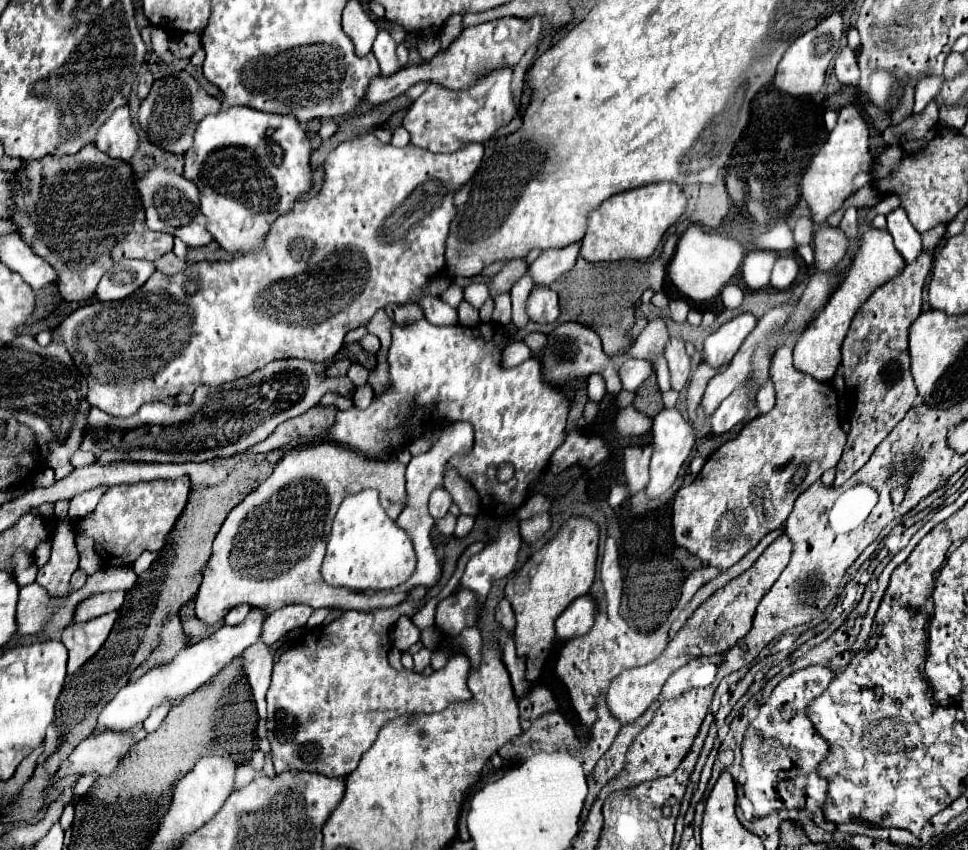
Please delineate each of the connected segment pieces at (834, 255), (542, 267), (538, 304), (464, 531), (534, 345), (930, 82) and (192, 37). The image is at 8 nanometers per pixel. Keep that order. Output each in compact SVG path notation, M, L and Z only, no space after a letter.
M821 226L815 232L815 266L819 270L833 270L847 254L849 240L837 226Z
M569 244L567 248L559 250L545 250L531 266L529 274L535 284L549 284L549 278L559 278L561 274L569 272L579 256L579 244Z
M535 286L527 300L527 314L533 322L539 324L555 322L559 316L559 304L555 292L547 286Z
M461 514L459 520L457 520L457 528L455 528L455 536L463 538L471 532L471 528L475 526L475 518L473 516L467 516L467 514Z
M527 334L521 342L525 342L533 352L539 352L541 348L543 348L543 344L545 344L545 334Z
M925 76L923 80L919 80L917 88L915 88L915 108L913 112L921 112L931 100L935 100L935 96L941 92L945 78L943 76Z
M197 32L186 33L179 40L169 40L169 50L181 58L189 59L201 46L201 34Z

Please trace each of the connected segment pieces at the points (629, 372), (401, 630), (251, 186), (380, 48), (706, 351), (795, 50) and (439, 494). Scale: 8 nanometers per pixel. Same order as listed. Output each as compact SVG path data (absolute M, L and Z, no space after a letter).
M621 364L619 368L619 378L621 378L621 384L625 390L631 390L635 392L641 382L651 374L651 366L633 366L633 364Z
M401 616L397 622L395 622L395 628L393 628L393 644L399 648L399 650L409 650L413 644L417 644L421 640L421 632L419 628L411 622L409 616Z
M231 106L199 122L193 146L185 152L183 176L199 188L207 228L227 252L243 254L259 248L275 218L289 212L295 198L311 188L311 150L309 138L293 116Z
M379 30L377 38L375 38L375 44L373 44L373 54L375 54L375 58L381 66L383 76L391 76L393 72L399 70L395 48L397 48L397 44L391 38L391 34L387 30Z
M741 314L733 318L731 322L723 324L719 330L715 330L711 336L705 338L705 348L703 348L703 360L719 370L721 366L727 366L747 334L755 328L757 318L753 314Z
M831 14L823 22L819 22L813 30L805 32L801 38L797 38L787 52L783 54L777 74L775 74L775 88L791 94L791 96L803 96L803 94L815 94L821 90L825 82L825 72L829 62L833 60L835 52L841 46L843 38L843 16L841 14Z
M441 486L441 488L435 488L435 492L431 492L429 496L429 514L433 518L441 518L449 512L449 506L453 504L451 500L451 494Z

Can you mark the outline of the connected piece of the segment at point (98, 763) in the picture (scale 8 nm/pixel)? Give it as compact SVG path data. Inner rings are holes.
M109 730L99 736L89 736L61 764L57 774L51 778L51 784L57 784L61 778L71 774L111 774L133 744L131 732L119 734Z

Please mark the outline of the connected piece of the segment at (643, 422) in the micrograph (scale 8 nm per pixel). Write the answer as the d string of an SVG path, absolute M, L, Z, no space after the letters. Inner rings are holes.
M632 406L621 410L617 415L613 428L619 436L641 436L651 430L651 418Z

